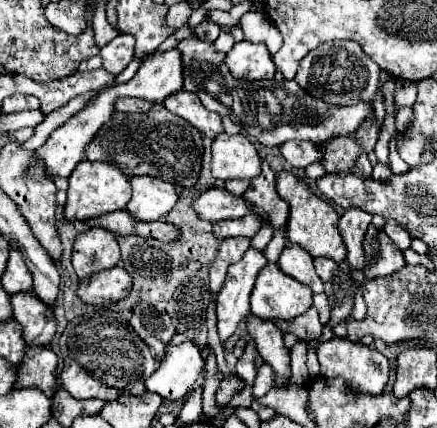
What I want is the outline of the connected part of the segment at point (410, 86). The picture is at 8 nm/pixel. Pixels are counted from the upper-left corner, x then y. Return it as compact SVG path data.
M395 80L395 104L397 108L401 106L411 106L417 98L417 84L409 80Z

